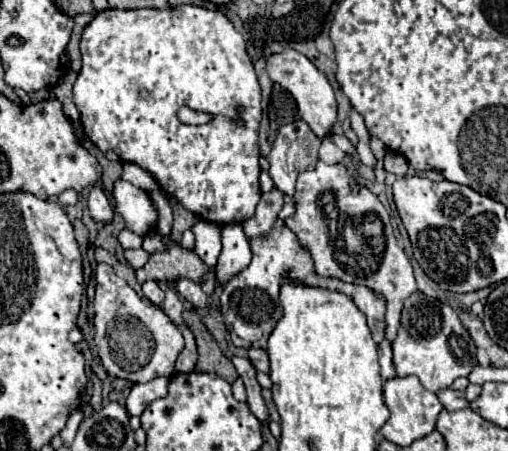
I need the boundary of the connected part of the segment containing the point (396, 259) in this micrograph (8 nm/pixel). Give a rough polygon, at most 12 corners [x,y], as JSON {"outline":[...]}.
{"outline":[[345,166],[299,174],[285,224],[323,276],[417,290],[385,206]]}

